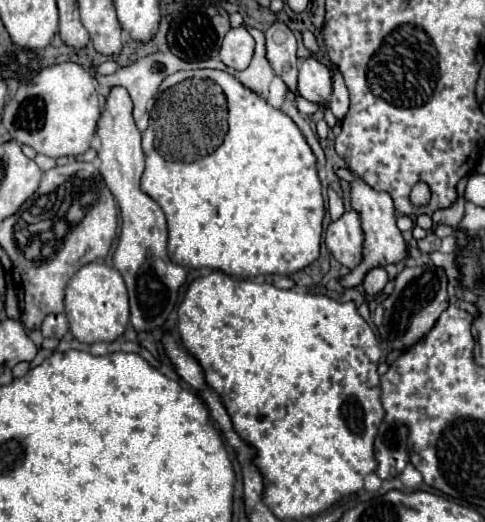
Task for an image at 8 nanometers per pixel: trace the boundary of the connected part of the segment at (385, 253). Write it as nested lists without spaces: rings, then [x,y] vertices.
[[[347,167],[337,169],[337,177],[343,179],[343,181],[347,181],[349,187],[351,187],[351,191],[349,191],[351,209],[357,211],[357,215],[361,219],[361,229],[363,229],[363,235],[365,235],[365,241],[363,241],[363,259],[361,259],[359,267],[355,267],[349,275],[341,277],[341,283],[345,287],[355,287],[355,285],[359,285],[363,281],[365,273],[369,273],[371,269],[385,267],[387,263],[399,263],[405,257],[405,241],[403,241],[401,231],[395,225],[395,207],[393,207],[393,201],[391,201],[391,197],[387,193],[371,189],[359,175],[355,175]]]

